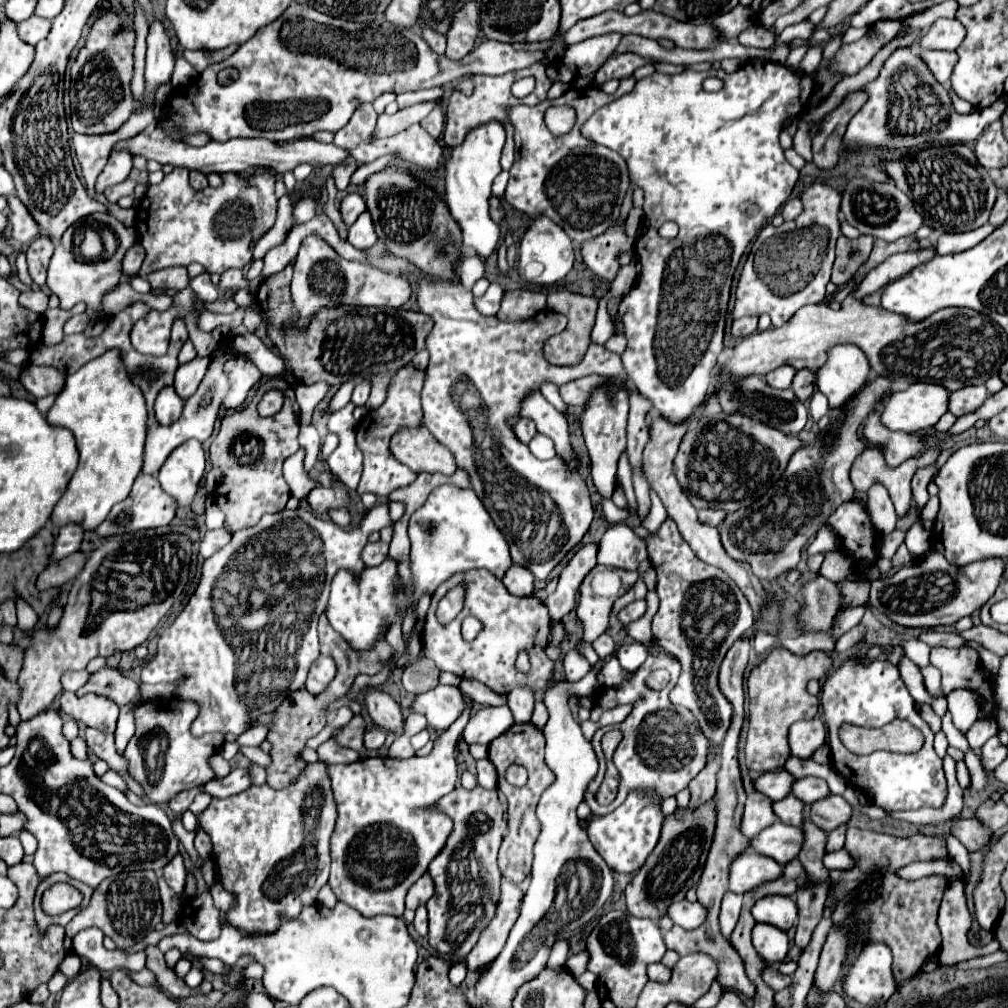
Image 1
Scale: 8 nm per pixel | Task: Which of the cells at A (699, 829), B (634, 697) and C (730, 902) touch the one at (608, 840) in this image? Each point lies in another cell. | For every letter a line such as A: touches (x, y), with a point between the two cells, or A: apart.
A: touches (653, 848)
B: touches (625, 800)
C: apart

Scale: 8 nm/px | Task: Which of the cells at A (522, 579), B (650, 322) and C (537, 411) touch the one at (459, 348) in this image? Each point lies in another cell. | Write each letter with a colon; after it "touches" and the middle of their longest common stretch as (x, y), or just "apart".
A: touches (526, 568)
B: touches (624, 368)
C: touches (524, 397)

